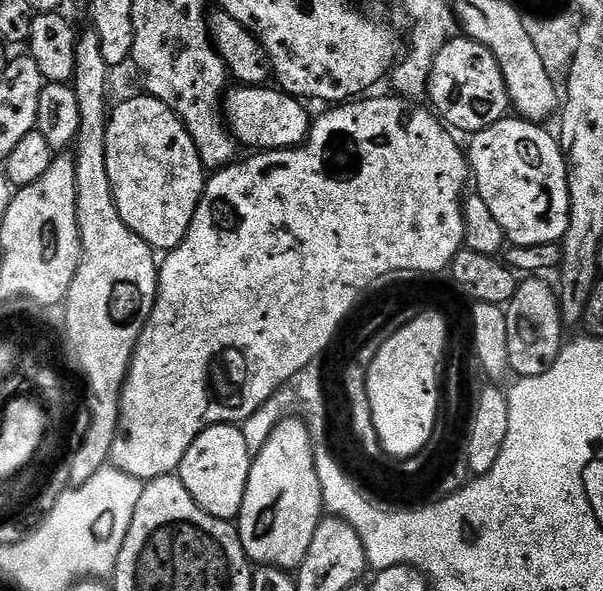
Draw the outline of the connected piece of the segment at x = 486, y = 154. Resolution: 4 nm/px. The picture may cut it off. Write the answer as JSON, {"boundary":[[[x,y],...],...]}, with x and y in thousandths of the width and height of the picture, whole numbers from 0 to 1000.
{"boundary":[[[837,196],[813,210],[813,217],[781,228],[778,240],[783,242],[773,247],[773,266],[786,303],[788,327],[806,338],[806,352],[813,352],[819,372],[833,379],[837,404],[852,416],[927,411],[939,393],[945,365],[942,293],[927,239],[912,230],[900,212],[874,206],[861,196]]]}

